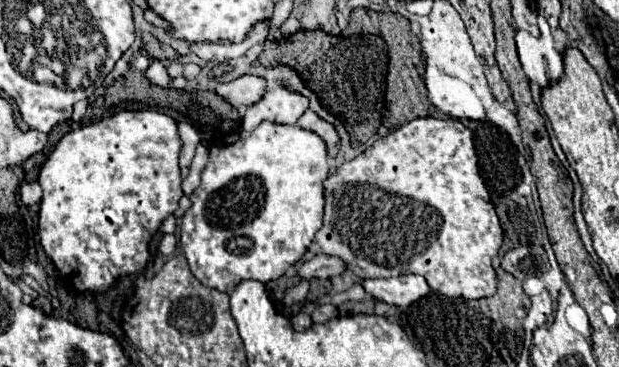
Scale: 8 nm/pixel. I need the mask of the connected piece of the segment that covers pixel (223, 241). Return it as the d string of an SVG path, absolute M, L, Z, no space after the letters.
M261 122L255 130L251 132L233 132L229 136L225 136L221 142L217 142L211 150L209 150L209 162L205 166L205 170L201 172L201 184L199 188L189 196L193 206L185 212L183 220L181 220L181 248L183 254L189 262L189 268L193 272L193 276L209 288L215 288L219 292L227 292L231 294L235 290L235 286L243 280L257 280L257 282L269 282L269 280L277 280L279 276L283 276L287 272L289 266L293 266L309 248L309 244L315 238L315 232L321 228L323 222L323 206L325 206L325 188L323 182L329 178L329 162L327 162L327 146L323 142L321 136L317 136L311 130L305 130L301 126L285 126L285 124L275 124L275 122Z

